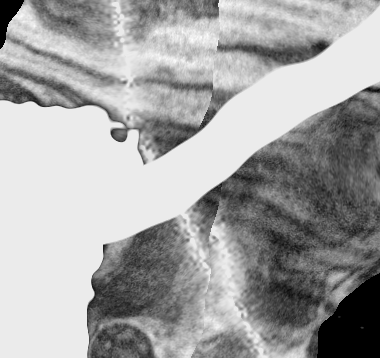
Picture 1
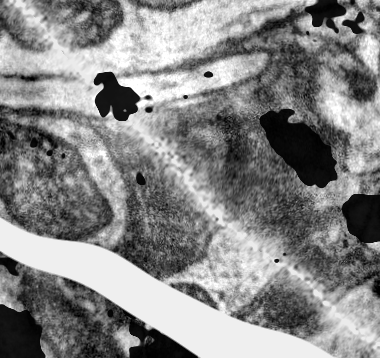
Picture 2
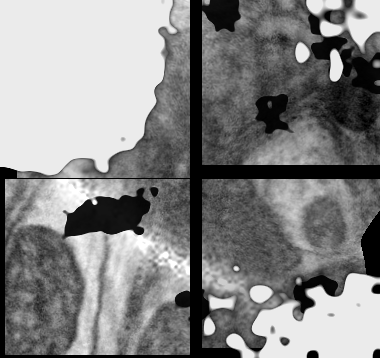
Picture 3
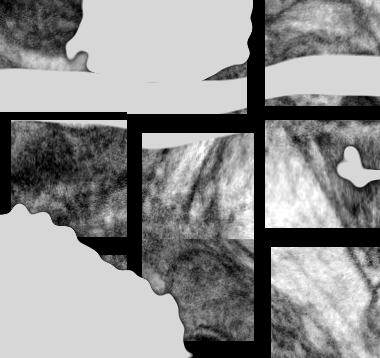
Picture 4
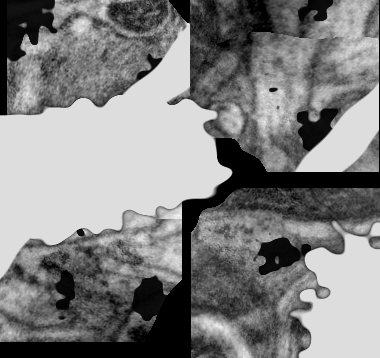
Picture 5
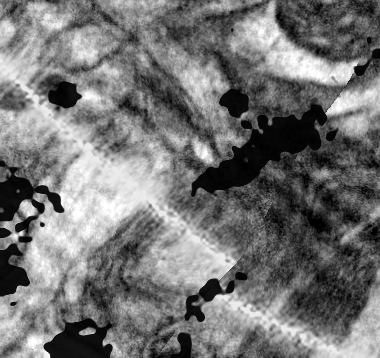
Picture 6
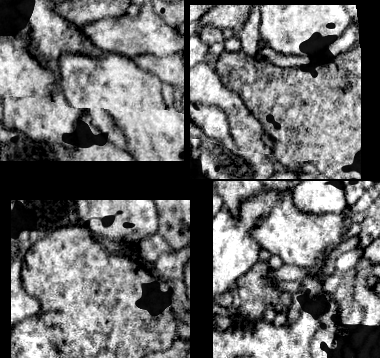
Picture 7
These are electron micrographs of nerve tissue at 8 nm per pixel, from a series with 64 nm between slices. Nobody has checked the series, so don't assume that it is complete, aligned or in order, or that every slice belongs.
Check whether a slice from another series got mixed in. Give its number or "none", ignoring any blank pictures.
7

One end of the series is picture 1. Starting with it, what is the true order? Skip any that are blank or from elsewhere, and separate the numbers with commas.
1, 2, 3, 6, 4, 5

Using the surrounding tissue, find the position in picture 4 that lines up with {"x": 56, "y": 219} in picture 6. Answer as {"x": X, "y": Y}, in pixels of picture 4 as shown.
{"x": 344, "y": 282}

